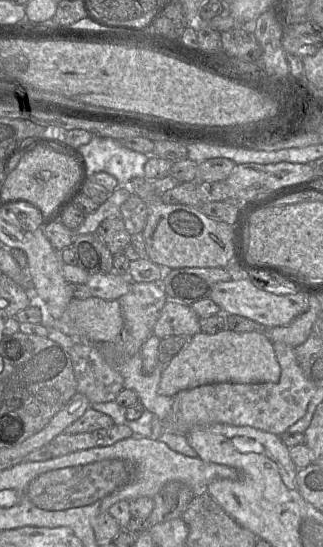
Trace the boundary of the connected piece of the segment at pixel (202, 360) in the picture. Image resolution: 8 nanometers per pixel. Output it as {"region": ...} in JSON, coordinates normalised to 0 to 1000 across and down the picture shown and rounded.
{"region":[[[690,603],[669,611],[613,607],[502,676],[489,717],[539,726],[560,715],[659,700],[851,700],[861,698],[867,684],[845,625],[820,605]]]}

